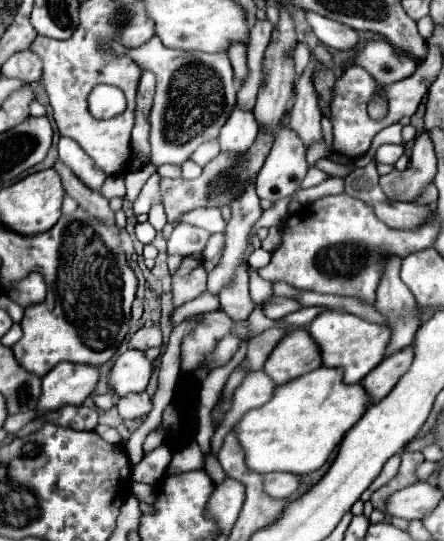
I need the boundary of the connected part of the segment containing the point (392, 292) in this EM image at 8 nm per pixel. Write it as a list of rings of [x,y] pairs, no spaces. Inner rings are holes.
[[[390,255],[384,263],[384,275],[378,285],[376,307],[386,315],[388,327],[392,329],[392,341],[386,351],[386,357],[408,347],[414,339],[416,329],[420,327],[420,309],[414,301],[414,295],[400,279],[400,257]]]

